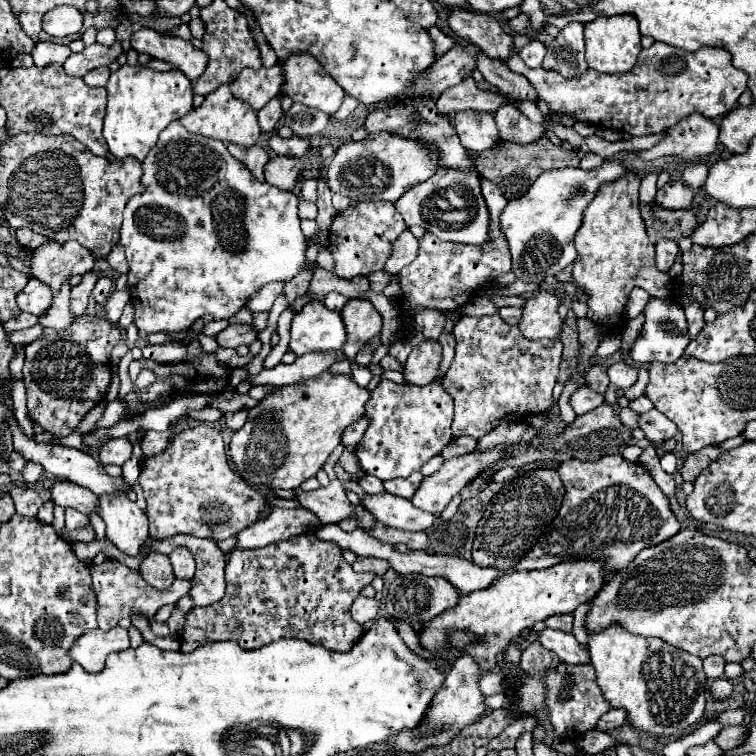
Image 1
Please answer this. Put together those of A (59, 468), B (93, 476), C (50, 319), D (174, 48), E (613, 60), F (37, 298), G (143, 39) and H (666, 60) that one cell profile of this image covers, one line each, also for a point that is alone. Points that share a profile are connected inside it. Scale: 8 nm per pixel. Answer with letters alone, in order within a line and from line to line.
A B
C
D G
E
F
H

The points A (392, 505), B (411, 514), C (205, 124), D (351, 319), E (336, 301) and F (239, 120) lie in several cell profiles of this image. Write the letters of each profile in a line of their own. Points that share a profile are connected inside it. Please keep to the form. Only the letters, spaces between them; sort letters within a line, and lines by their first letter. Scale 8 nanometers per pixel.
A B
C F
D
E

